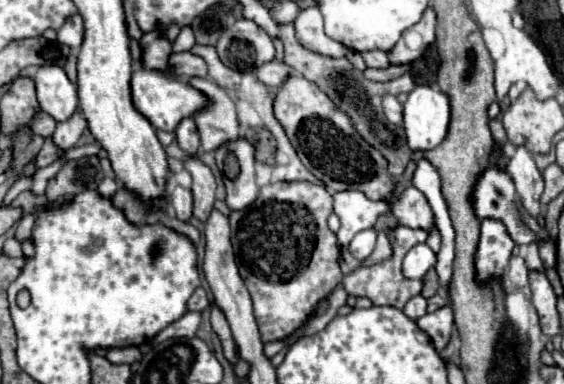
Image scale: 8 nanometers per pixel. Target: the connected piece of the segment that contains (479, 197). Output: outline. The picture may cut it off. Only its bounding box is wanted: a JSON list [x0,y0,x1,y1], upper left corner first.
[472,166,536,244]

